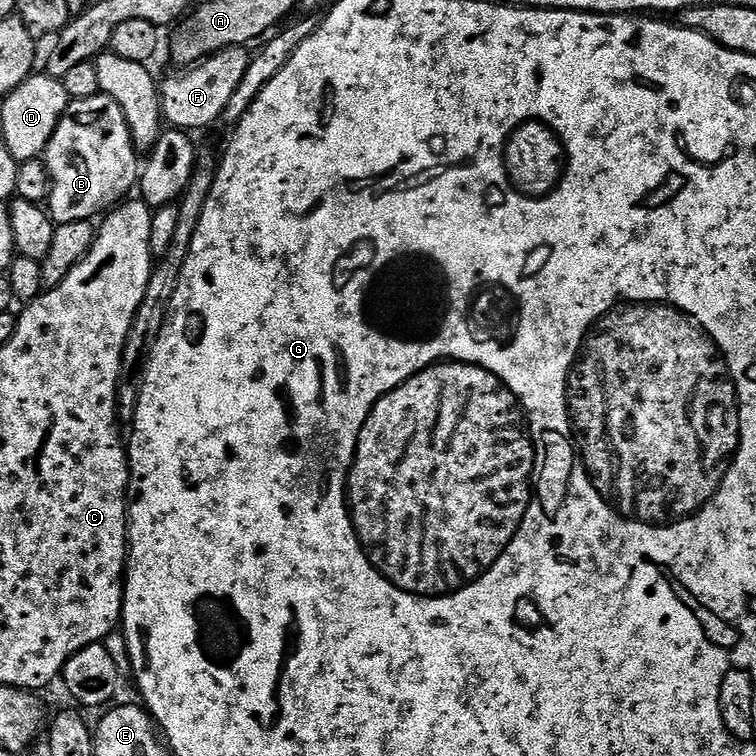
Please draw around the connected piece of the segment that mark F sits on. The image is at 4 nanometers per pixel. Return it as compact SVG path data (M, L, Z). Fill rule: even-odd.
M244 46L224 48L181 71L184 72L181 76L163 81L160 84L160 109L164 111L165 121L176 130L208 128L212 123L216 124L247 72L250 61L248 51Z

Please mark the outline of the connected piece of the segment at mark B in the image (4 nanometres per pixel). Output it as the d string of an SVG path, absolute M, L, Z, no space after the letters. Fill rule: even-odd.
M103 94L69 103L50 138L48 150L42 159L47 164L48 173L52 179L52 190L48 194L46 208L56 224L92 220L96 215L99 217L117 207L129 195L127 192L137 187L138 173L142 168L132 141L130 126L126 126L126 118L122 114L122 106L118 106L114 98Z

